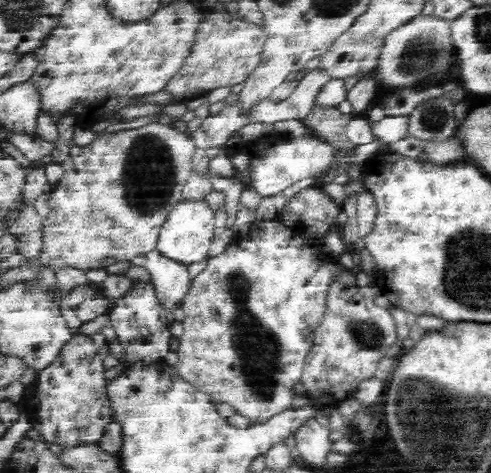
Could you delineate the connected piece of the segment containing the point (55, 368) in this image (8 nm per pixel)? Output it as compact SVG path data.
M73 335L68 341L65 341L61 348L58 348L57 354L53 357L51 364L38 371L37 388L33 394L37 409L33 412L33 428L37 429L43 440L47 444L59 444L59 446L70 447L82 444L97 444L101 432L105 425L113 418L110 400L105 396L107 384L103 372L105 368L102 365L102 359L97 356L94 342L91 335Z

